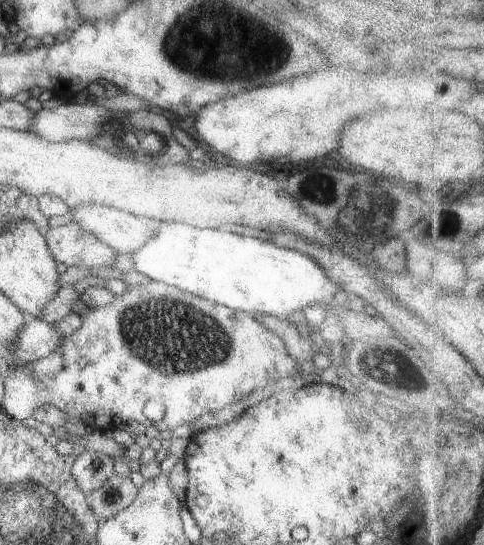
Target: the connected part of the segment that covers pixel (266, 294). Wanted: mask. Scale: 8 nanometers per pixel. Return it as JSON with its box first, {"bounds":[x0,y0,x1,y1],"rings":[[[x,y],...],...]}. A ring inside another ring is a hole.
{"bounds":[126,220,334,319],"rings":[[[166,220],[160,221],[159,227],[160,231],[155,235],[154,239],[152,239],[152,247],[150,247],[150,249],[146,249],[146,251],[142,251],[142,253],[132,253],[126,258],[134,261],[134,269],[136,269],[138,273],[142,273],[142,275],[146,275],[146,277],[150,277],[150,279],[154,279],[154,281],[172,285],[172,287],[176,287],[176,289],[180,289],[180,291],[192,293],[192,299],[205,299],[208,302],[222,304],[223,306],[232,308],[234,311],[244,312],[249,315],[272,316],[275,318],[286,319],[286,316],[290,315],[290,313],[294,313],[294,311],[301,310],[303,307],[314,303],[320,302],[318,305],[322,305],[323,307],[322,301],[328,299],[330,295],[334,293],[334,289],[332,288],[332,285],[330,285],[330,282],[327,282],[323,278],[323,275],[316,269],[316,266],[313,265],[311,260],[306,259],[299,253],[278,249],[258,238],[235,234],[233,232],[225,232],[219,228],[196,229],[196,227],[184,225],[184,222],[167,222]]]}

